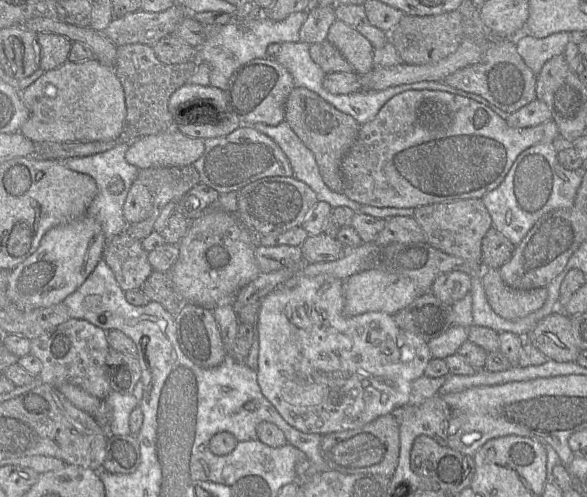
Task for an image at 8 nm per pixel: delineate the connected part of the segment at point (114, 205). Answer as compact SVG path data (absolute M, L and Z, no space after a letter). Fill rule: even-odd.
M123 142L104 152L85 157L67 158L62 161L70 170L89 175L95 180L98 188L97 194L87 209L87 215L95 218L100 223L106 241L122 233L127 227L123 215L123 205L127 193L140 170L126 161L125 153L128 146L128 143Z

